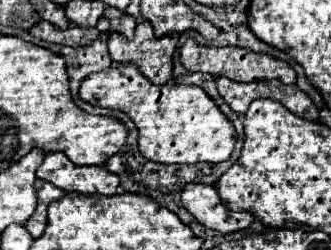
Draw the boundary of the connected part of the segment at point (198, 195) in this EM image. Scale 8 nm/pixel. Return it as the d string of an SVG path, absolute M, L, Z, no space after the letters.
M189 183L181 193L181 203L201 225L219 233L243 231L253 223L251 213L229 211L217 195L217 189L211 185Z

